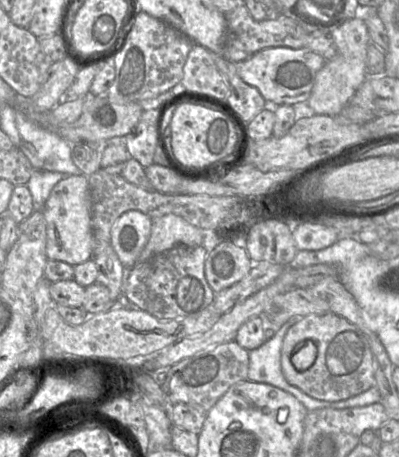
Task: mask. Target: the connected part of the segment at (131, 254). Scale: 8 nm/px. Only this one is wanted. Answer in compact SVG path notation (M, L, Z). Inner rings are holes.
M130 210L115 221L110 245L125 268L133 267L145 248L151 233L152 219L137 210Z

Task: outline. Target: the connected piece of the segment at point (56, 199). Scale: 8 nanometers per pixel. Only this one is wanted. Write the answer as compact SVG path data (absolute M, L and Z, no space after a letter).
M68 175L52 189L44 207L46 221L46 256L72 266L93 258L88 176Z

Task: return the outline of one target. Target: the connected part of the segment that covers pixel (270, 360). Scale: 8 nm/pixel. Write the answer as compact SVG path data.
M300 317L290 318L273 337L266 340L260 347L249 351L247 379L284 390L302 403L308 412L323 408L347 409L360 407L360 405L349 406L348 399L343 400L346 402L342 403L331 403L312 398L287 382L281 370L281 349L287 331L299 319Z

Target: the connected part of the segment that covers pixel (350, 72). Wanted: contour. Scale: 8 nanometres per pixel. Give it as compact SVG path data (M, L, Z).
M361 15L337 25L331 31L331 39L337 47L337 55L326 61L317 73L307 104L309 112L313 114L339 116L367 77L367 47L371 40L368 27Z

